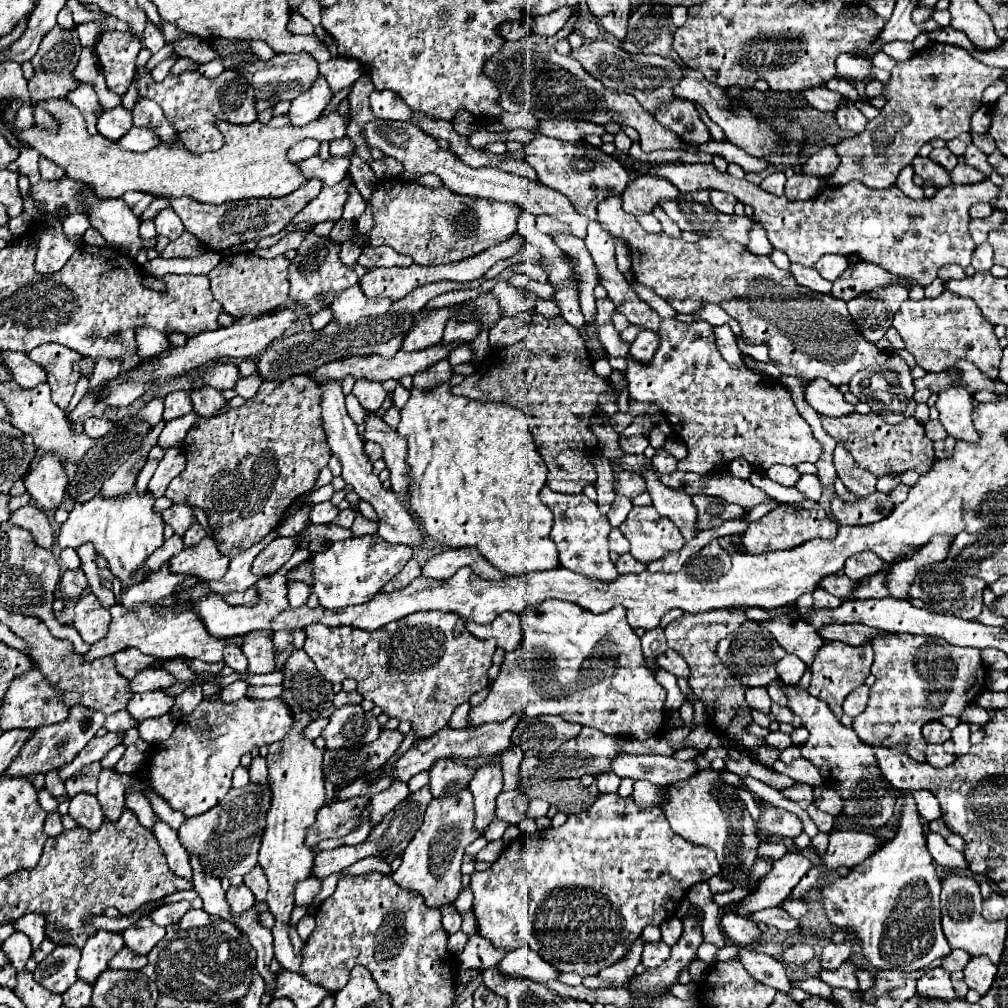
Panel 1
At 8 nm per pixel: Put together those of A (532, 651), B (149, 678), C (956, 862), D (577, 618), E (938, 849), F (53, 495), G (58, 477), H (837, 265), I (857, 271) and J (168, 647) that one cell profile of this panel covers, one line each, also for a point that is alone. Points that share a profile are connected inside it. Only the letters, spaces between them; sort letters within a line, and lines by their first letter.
A D
B
C E
F G
H
I
J

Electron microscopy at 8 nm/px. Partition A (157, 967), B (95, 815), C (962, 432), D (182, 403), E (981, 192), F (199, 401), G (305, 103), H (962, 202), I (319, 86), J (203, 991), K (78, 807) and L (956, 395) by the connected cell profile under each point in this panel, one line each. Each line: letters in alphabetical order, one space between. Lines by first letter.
A J
B K
C L
D
E H
F
G I

